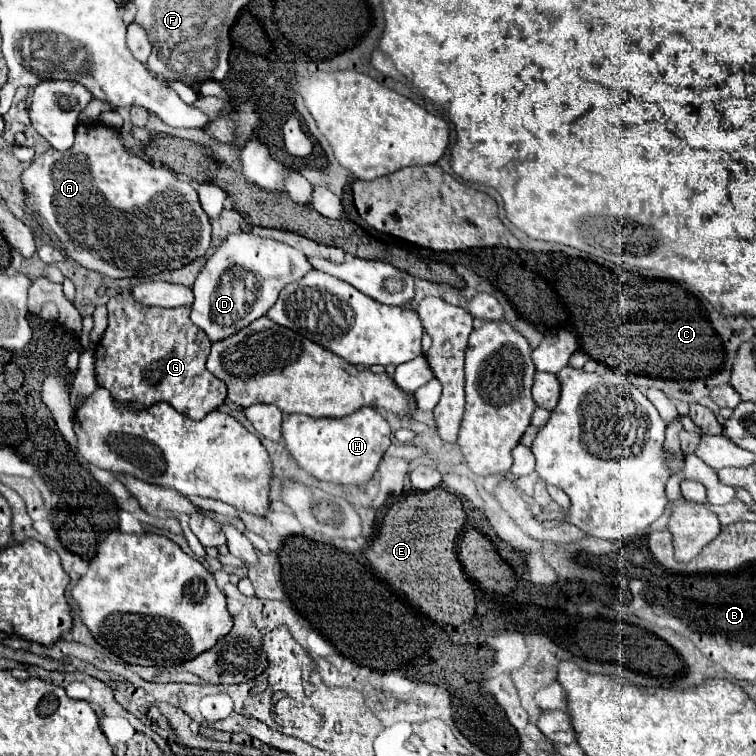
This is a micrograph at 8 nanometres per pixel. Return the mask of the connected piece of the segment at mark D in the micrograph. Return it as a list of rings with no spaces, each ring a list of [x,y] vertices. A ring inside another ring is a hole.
[[[251,232],[231,234],[207,260],[193,284],[195,302],[191,308],[191,320],[209,336],[211,342],[223,340],[265,316],[283,286],[303,278],[311,268],[313,266],[307,262],[303,252],[283,242],[259,238]]]

